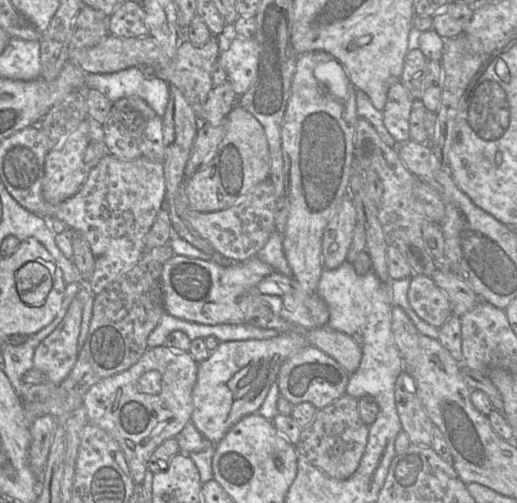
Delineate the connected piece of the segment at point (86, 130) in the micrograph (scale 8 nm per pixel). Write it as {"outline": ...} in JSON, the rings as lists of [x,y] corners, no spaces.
{"outline":[[[86,118],[64,138],[58,147],[49,150],[46,156],[42,190],[45,201],[51,205],[58,205],[75,195],[86,181],[90,171],[107,153],[102,124],[95,119]]]}

